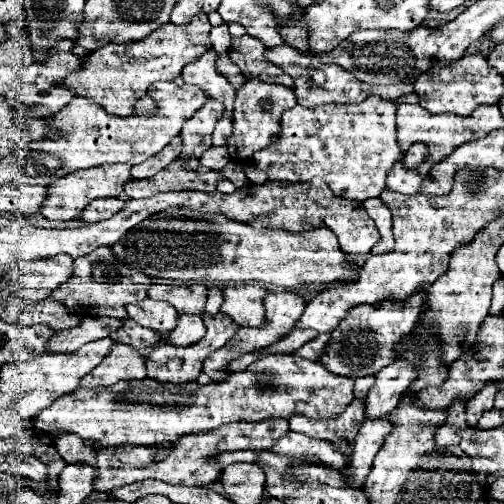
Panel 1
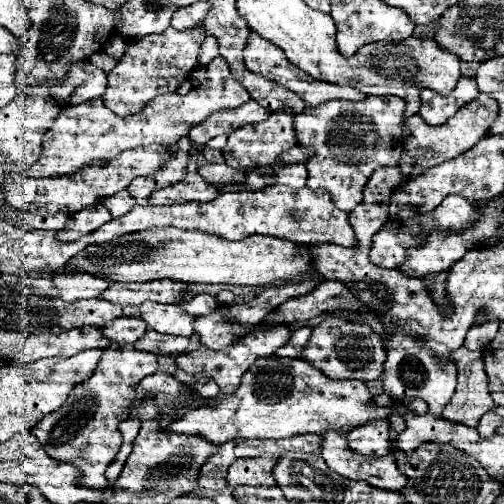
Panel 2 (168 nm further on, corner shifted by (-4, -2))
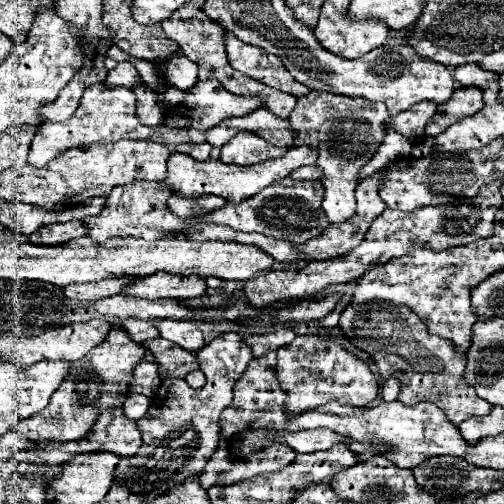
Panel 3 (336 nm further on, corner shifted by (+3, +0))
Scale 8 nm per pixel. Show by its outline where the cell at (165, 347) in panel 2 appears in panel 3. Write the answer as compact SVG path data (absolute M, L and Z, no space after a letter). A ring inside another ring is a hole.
M164 338L148 340L148 342L144 342L144 348L150 350L154 356L154 362L160 364L158 374L162 380L164 378L184 378L192 370L200 368L194 354L186 352L184 348L178 348L176 344L168 342Z

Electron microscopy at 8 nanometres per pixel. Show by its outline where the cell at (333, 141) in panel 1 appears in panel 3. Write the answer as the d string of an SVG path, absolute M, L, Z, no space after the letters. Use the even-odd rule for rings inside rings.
M310 92L298 98L296 108L290 114L292 130L296 132L296 146L318 146L318 166L324 170L322 184L326 188L322 208L330 224L340 224L356 214L354 190L358 186L360 168L374 156L384 140L384 120L388 110L382 102L368 102L364 98L330 96L328 92Z

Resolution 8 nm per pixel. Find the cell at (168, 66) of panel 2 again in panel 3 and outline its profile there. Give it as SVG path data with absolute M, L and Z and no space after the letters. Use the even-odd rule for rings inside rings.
M118 62L118 66L114 70L108 72L108 78L106 78L106 86L110 88L116 88L116 86L124 86L124 88L134 88L134 84L140 82L140 76L134 68L134 64L130 62Z

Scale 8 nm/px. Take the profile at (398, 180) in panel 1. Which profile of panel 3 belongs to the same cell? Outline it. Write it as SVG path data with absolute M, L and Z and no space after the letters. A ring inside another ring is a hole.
M464 86L458 88L448 102L438 106L434 118L426 124L426 136L438 136L446 128L450 128L454 122L472 116L484 108L484 98L480 88Z

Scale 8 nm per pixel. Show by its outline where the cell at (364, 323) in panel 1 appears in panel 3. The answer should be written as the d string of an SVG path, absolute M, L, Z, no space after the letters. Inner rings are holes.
M296 336L292 344L280 348L276 378L280 380L280 388L284 386L284 392L288 392L288 400L284 402L288 416L298 416L332 400L352 408L368 408L380 394L380 382L370 368L328 336Z

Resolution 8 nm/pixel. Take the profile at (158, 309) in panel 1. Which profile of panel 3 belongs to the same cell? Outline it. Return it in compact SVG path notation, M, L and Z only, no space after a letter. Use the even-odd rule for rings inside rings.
M154 320L154 324L160 330L160 336L178 344L180 348L196 354L200 348L204 348L204 336L196 328L194 322L186 320Z

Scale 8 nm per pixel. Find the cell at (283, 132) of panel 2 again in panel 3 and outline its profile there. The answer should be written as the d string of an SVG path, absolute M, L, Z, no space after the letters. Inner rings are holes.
M238 132L228 144L222 146L220 162L250 166L270 158L280 158L280 156L284 156L284 148L270 146L266 140L262 140L260 136L254 136L252 132Z

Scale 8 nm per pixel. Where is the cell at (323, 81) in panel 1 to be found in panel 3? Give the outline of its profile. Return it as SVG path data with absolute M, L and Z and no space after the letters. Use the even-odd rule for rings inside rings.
M224 32L224 46L228 62L234 70L240 70L250 78L288 92L296 98L304 96L306 88L300 82L292 80L290 72L286 72L286 68L278 60L274 60L274 56L268 56L268 52L264 52L262 48L248 46L242 40L236 40L236 36L232 36L230 32Z

